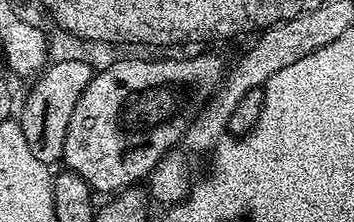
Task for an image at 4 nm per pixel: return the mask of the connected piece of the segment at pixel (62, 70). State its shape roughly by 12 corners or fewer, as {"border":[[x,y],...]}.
{"border":[[51,62],[30,83],[17,121],[29,152],[62,159],[69,116],[93,69]]}

